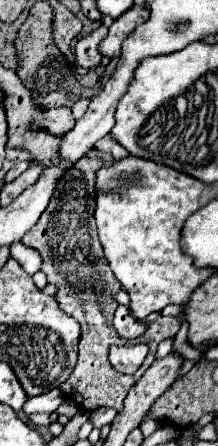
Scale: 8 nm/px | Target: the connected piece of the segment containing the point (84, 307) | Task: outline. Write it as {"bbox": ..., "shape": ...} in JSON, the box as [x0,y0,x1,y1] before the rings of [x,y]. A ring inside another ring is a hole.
{"bbox":[21,148,181,412],"shape":[[[95,148],[89,150],[73,168],[69,168],[63,174],[63,178],[55,190],[55,196],[51,198],[51,204],[41,214],[37,224],[21,238],[21,244],[35,248],[41,254],[41,258],[43,258],[41,270],[45,272],[47,280],[59,288],[59,292],[55,296],[59,302],[59,308],[67,316],[75,318],[81,324],[79,362],[77,362],[73,374],[69,376],[69,380],[65,380],[65,384],[61,384],[61,390],[65,392],[65,396],[69,400],[73,400],[77,406],[81,406],[83,410],[89,410],[89,412],[93,412],[97,408],[121,410],[123,398],[127,396],[129,388],[139,380],[139,376],[155,360],[155,352],[157,352],[159,342],[165,338],[173,338],[179,330],[179,324],[181,324],[179,318],[159,316],[135,340],[119,338],[119,334],[113,326],[113,312],[119,304],[113,300],[111,294],[121,290],[121,284],[115,280],[115,276],[109,270],[109,264],[103,256],[103,248],[99,244],[97,226],[95,226],[95,218],[93,218],[93,212],[95,212],[95,172],[101,166],[109,166],[109,164],[113,164],[111,154],[99,152]],[[137,340],[141,340],[141,342],[145,340],[145,344],[149,344],[147,362],[131,376],[119,374],[117,370],[111,368],[111,364],[107,360],[109,346],[115,342],[137,342]]]}

